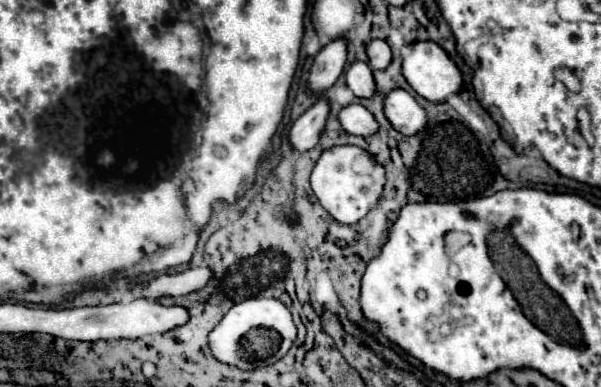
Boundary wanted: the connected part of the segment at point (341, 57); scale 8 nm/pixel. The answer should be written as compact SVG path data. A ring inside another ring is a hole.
M338 38L328 46L324 46L314 58L312 68L308 72L308 82L306 82L308 92L320 94L328 90L344 72L344 66L346 66L346 40Z

